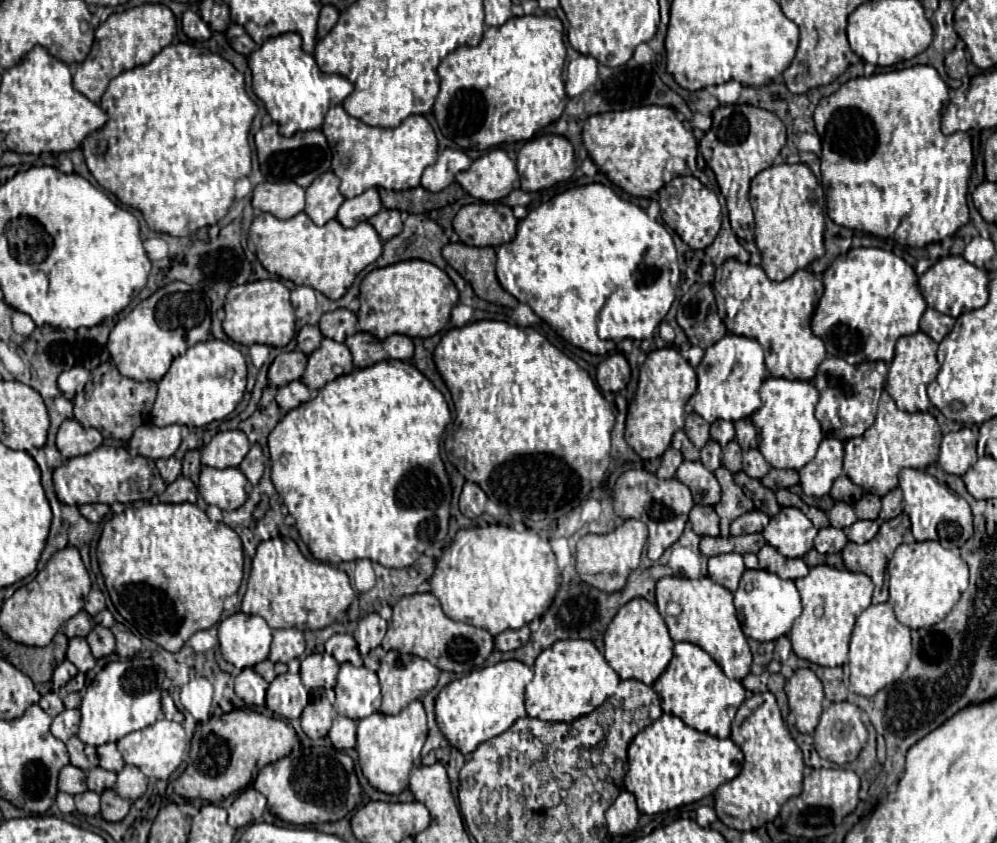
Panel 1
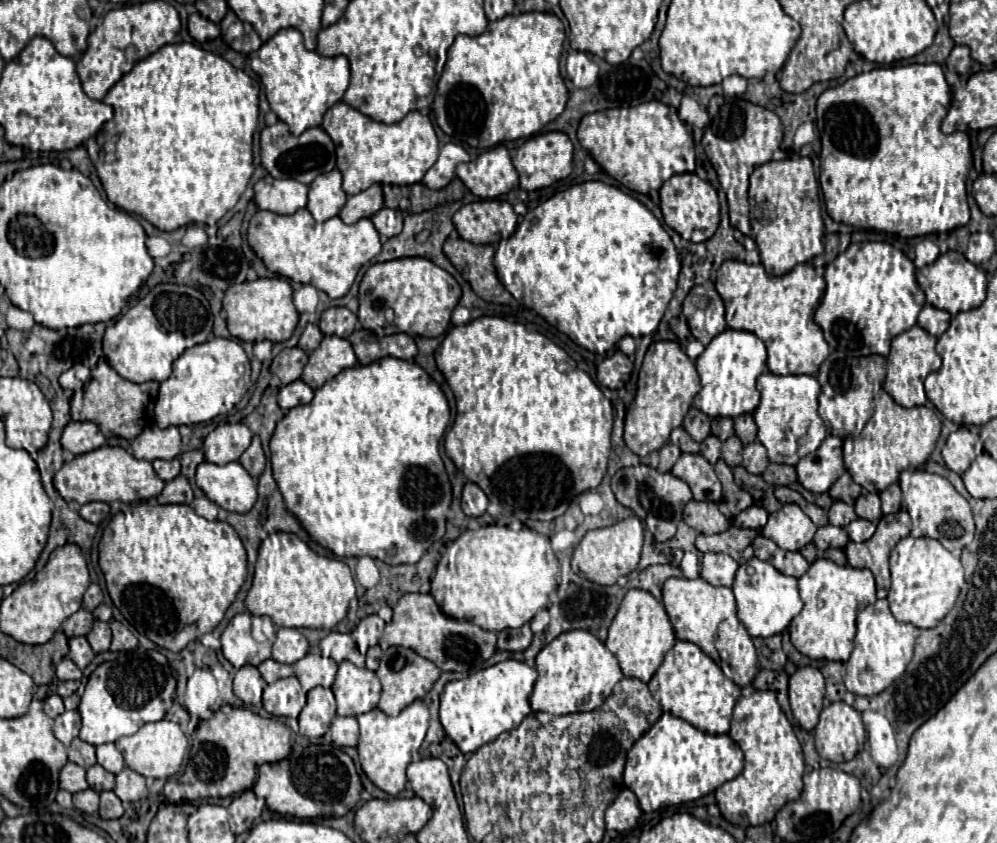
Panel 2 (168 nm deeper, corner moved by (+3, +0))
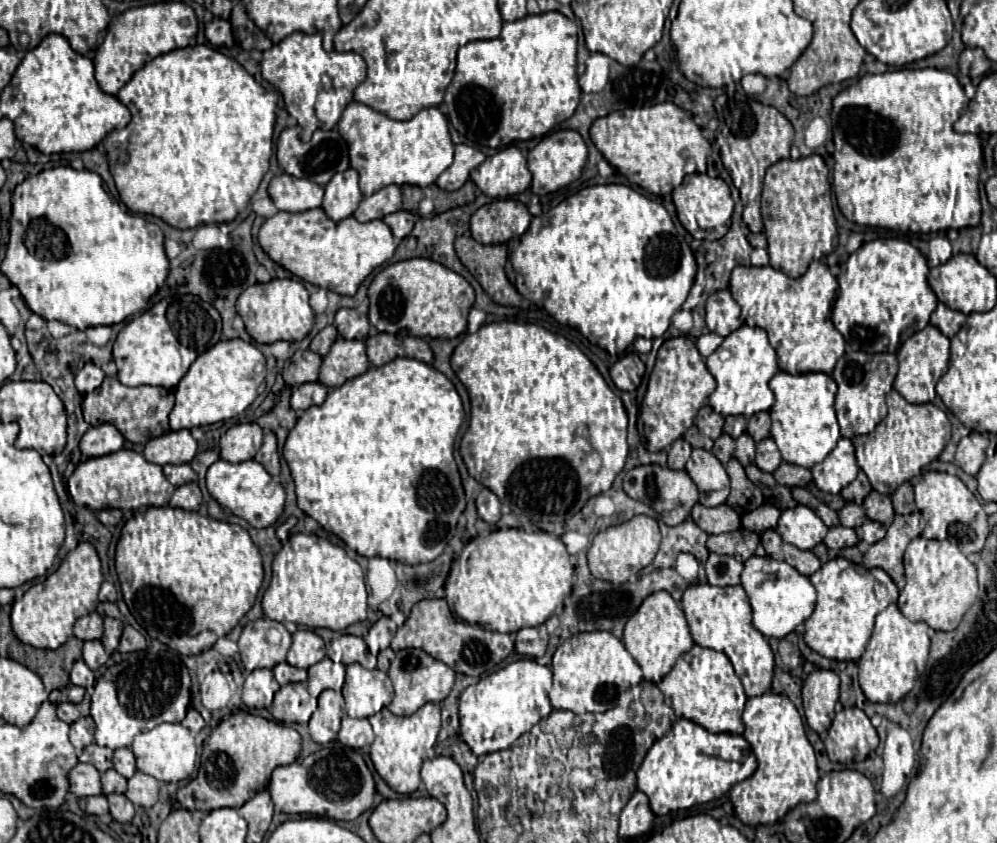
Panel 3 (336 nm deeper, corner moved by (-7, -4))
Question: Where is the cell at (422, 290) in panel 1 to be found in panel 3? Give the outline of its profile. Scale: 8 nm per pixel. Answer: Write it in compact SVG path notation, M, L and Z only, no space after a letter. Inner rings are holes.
M406 259L382 269L368 287L370 323L384 333L432 339L454 339L466 331L468 311L474 305L472 285L452 269L430 259Z

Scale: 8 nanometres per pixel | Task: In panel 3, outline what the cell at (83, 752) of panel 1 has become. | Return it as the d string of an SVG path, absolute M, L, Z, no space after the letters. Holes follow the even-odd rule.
M92 743L80 753L80 761L92 763L100 773L104 773L112 767L112 749L110 747L98 747L96 743Z

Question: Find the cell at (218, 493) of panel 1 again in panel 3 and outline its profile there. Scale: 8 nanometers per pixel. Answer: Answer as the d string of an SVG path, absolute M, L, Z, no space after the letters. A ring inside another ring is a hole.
M218 459L210 465L206 473L206 487L208 493L226 509L230 509L234 515L246 519L252 527L270 527L278 521L278 517L284 511L286 491L280 483L274 483L270 473L254 459L242 461L242 463L228 463Z

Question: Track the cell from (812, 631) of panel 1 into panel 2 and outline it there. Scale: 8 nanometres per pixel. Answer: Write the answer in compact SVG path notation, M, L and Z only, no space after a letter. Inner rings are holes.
M816 559L806 575L798 579L798 587L804 609L788 627L792 645L810 659L846 663L856 633L856 615L868 605L876 603L876 585L872 573L868 569L852 569L848 565L838 567L830 559Z

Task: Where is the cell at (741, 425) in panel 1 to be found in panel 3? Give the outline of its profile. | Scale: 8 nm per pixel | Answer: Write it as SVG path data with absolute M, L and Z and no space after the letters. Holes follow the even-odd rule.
M756 413L748 419L748 435L758 443L766 437L770 437L770 413Z

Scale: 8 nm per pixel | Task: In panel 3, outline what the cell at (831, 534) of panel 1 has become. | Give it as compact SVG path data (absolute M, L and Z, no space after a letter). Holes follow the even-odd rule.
M836 525L836 527L830 527L824 543L826 543L830 549L838 551L838 549L842 549L842 547L852 547L852 545L856 545L856 543L858 543L858 535L856 535L854 529Z

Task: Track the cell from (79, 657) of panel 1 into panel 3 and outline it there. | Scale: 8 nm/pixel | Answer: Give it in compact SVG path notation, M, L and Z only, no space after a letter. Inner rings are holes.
M86 641L84 643L84 661L92 671L102 667L108 661L108 657L110 655L106 653L106 649L102 647L100 641Z

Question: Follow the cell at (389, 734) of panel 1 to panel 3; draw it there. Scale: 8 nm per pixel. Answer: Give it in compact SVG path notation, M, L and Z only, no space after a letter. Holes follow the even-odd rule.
M426 703L414 715L406 715L406 717L398 717L388 709L382 709L382 713L376 713L374 717L370 717L370 725L376 735L370 747L370 757L378 775L396 793L402 793L402 795L414 793L420 785L420 767L426 757L426 751L436 743L436 737L440 731L440 705Z

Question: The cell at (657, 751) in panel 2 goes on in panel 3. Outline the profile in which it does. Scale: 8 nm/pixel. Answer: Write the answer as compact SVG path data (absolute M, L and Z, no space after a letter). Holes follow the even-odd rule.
M678 719L646 753L638 769L638 789L648 795L650 807L656 815L666 815L670 811L718 799L736 783L748 779L754 771L756 755L742 735L714 735L694 721Z

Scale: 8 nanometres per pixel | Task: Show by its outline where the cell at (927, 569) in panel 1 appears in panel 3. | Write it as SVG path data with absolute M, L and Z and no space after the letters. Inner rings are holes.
M916 537L904 553L906 587L900 591L898 609L910 621L924 621L936 631L952 631L978 595L976 567L950 541Z

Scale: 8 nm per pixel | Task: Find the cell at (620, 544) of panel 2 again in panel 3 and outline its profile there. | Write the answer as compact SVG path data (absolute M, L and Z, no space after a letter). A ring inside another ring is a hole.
M636 515L622 525L608 527L592 539L592 547L588 549L590 573L596 579L604 579L604 581L610 581L614 585L620 585L620 583L628 581L628 577L632 573L638 573L646 565L652 563L652 559L658 553L660 539L662 537L660 537L658 521L654 517L648 517L648 515Z

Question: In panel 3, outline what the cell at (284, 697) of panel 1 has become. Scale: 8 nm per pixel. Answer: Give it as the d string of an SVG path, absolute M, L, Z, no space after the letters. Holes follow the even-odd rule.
M290 683L278 689L274 695L270 713L280 723L308 723L318 703L310 701L306 683Z

